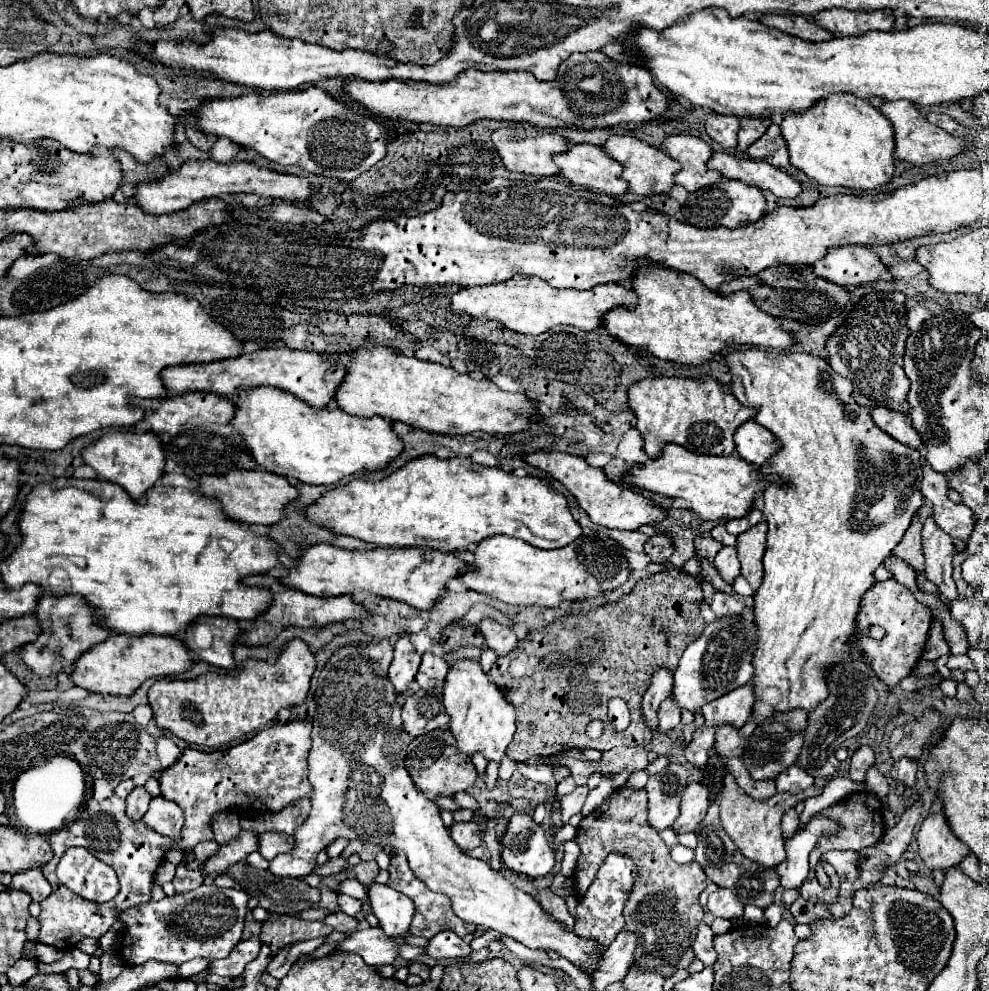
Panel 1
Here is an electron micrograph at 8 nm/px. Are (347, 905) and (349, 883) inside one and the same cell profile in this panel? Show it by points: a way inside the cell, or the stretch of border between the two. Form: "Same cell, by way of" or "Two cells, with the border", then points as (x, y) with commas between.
Two cells, with the border (337, 894), (347, 894), (348, 896), (352, 896), (360, 900), (360, 902), (362, 902), (362, 911)

